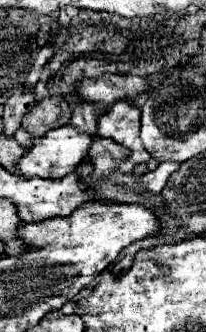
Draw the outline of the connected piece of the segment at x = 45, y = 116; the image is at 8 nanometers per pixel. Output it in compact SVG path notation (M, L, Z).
M53 95L53 97L45 97L39 103L35 103L31 107L31 111L23 117L21 127L31 135L31 137L41 137L45 135L49 129L57 129L69 123L73 111L71 105L67 103L67 99L63 95Z

